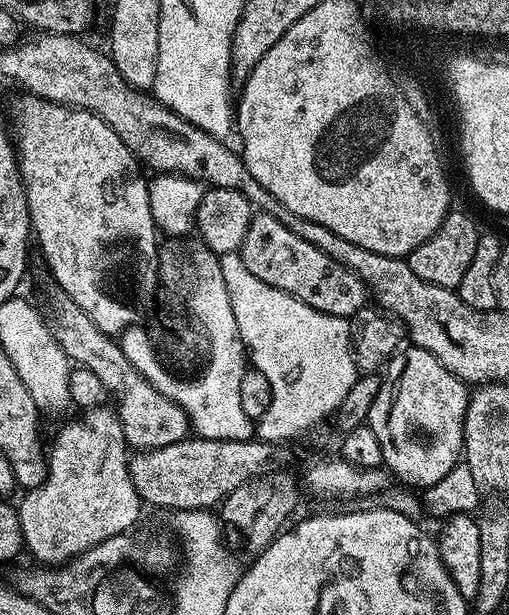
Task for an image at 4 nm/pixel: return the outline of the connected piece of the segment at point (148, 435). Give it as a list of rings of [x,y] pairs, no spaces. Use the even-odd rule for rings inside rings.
[[[109,342],[99,344],[97,352],[87,361],[86,366],[94,370],[94,374],[104,376],[104,380],[112,380],[112,384],[124,384],[123,396],[119,397],[118,415],[120,425],[124,428],[124,439],[129,445],[134,444],[138,450],[151,450],[170,446],[185,439],[190,432],[190,423],[187,412],[175,404],[172,400],[164,397],[158,389],[155,389],[148,380],[136,380],[136,376],[128,376],[128,372],[120,372],[120,364],[112,364],[108,356],[121,356],[123,350],[119,343]],[[108,360],[108,364],[104,364]]]

